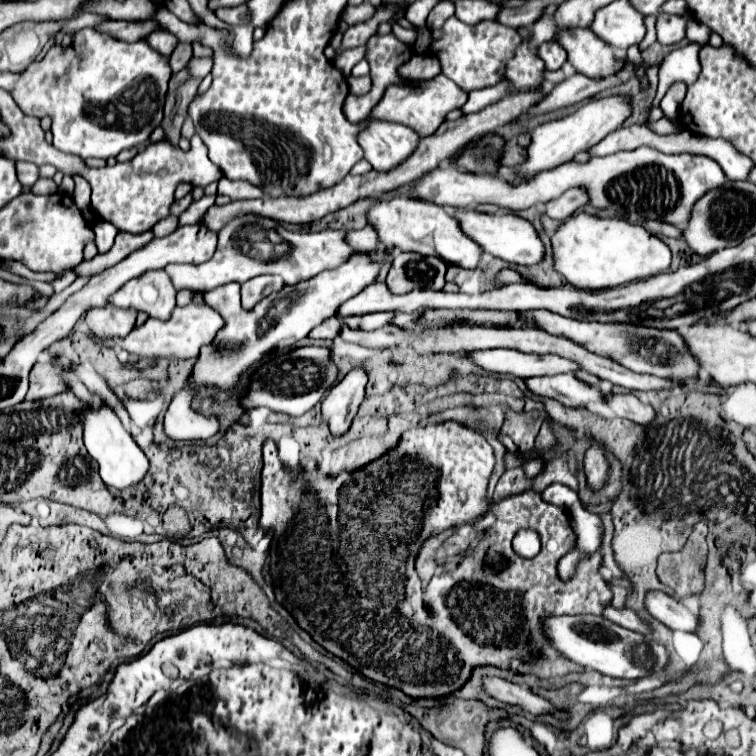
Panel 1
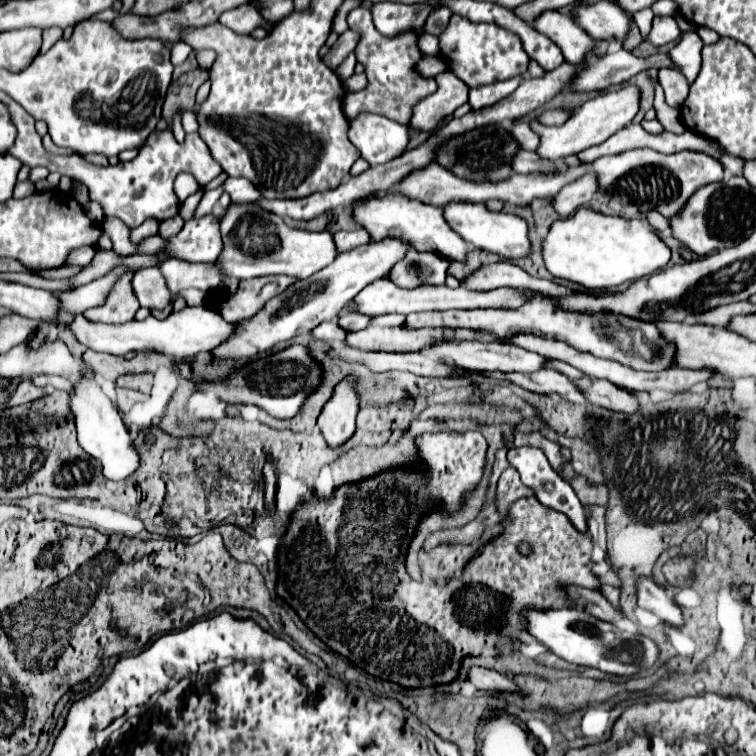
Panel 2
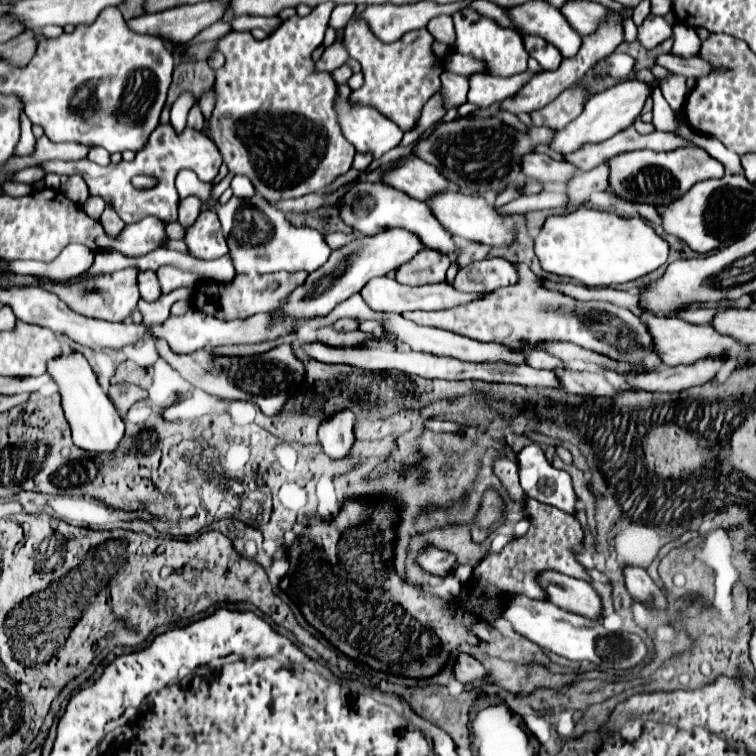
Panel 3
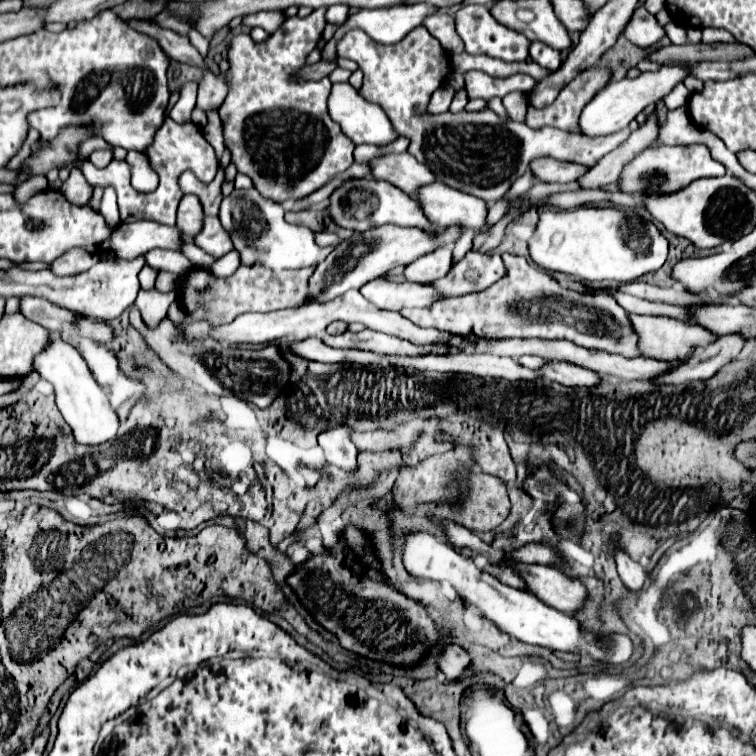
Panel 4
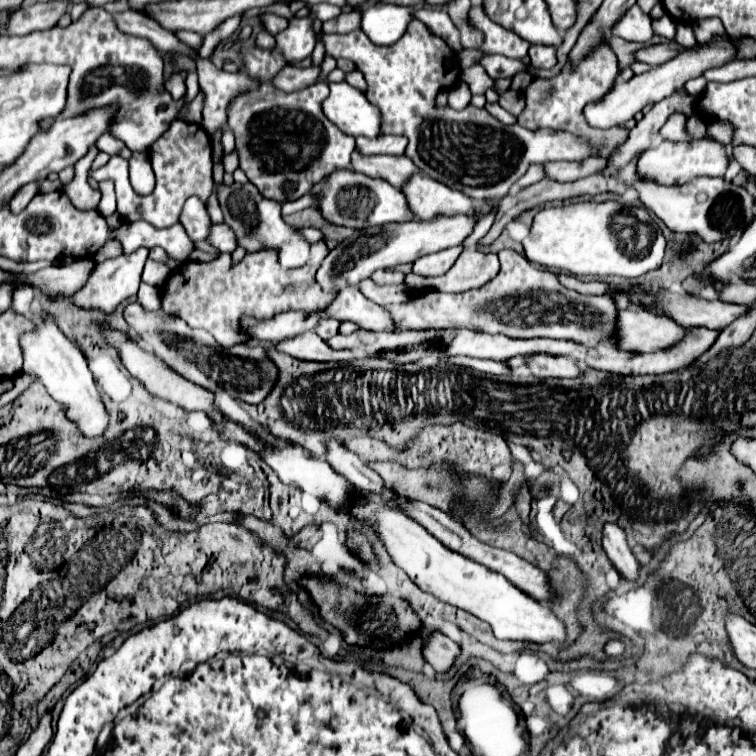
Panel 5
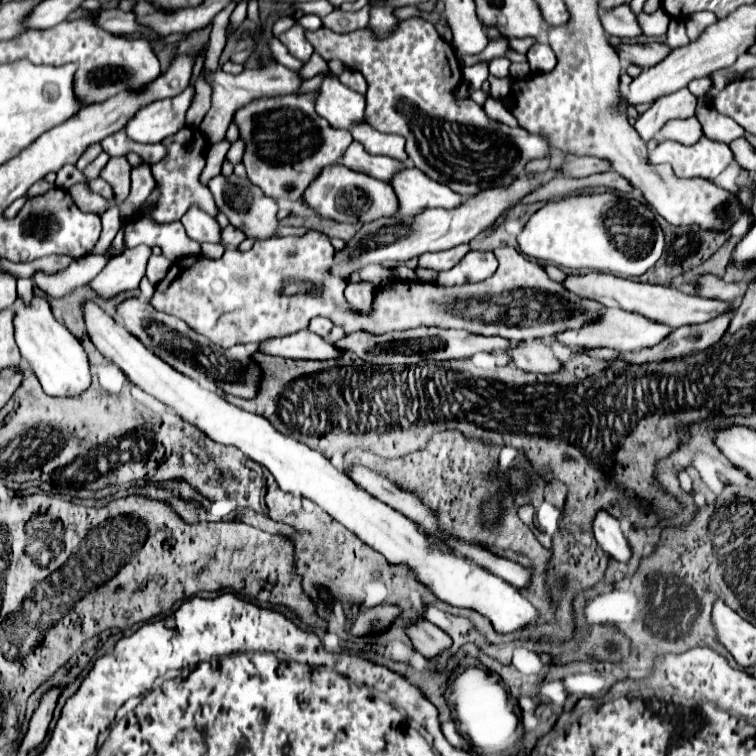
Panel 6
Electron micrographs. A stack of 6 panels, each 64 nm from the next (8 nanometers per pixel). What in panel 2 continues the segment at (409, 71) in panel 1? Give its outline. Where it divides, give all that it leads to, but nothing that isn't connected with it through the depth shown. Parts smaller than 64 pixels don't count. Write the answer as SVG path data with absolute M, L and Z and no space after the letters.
M424 56L418 64L418 72L422 76L436 76L436 74L444 72L446 68L448 68L446 62L442 58L436 58L436 56Z

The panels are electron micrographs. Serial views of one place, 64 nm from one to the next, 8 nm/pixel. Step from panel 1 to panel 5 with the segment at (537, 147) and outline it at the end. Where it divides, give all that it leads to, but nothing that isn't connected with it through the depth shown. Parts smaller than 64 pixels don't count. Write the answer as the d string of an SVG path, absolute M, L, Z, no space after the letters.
M728 34L726 36L712 36L712 40L708 40L704 44L696 44L694 48L688 48L688 52L680 52L680 56L676 56L676 60L668 60L660 66L654 66L648 72L634 76L630 82L614 84L614 88L604 96L604 100L600 100L596 104L588 104L584 108L584 116L586 116L588 124L596 126L596 128L624 126L646 104L656 104L656 102L668 98L676 90L684 88L684 84L690 78L698 78L708 68L716 68L716 64L726 64L728 60L734 60L734 58L736 58L736 38L732 38Z

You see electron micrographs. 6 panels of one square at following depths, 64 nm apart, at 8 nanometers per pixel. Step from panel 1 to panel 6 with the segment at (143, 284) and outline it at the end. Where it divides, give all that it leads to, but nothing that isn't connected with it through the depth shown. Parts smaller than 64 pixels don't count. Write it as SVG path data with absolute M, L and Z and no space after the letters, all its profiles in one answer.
M150 256L150 260L148 260L148 268L146 268L146 278L152 282L152 284L158 284L164 276L166 276L166 272L168 272L168 268L172 266L172 262L166 258L166 256Z

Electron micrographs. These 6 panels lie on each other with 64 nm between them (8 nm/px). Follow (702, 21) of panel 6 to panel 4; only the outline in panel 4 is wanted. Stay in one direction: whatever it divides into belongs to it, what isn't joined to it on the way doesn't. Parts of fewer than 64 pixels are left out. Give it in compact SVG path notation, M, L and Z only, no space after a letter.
M702 28L702 42L736 42L724 28Z

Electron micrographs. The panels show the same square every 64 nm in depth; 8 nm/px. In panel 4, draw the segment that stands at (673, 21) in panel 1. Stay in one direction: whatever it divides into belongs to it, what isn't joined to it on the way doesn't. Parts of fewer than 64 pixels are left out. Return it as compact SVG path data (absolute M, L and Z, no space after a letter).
M642 6L636 8L632 20L626 24L622 36L626 36L632 44L648 48L664 36L664 28L656 22L656 18Z

